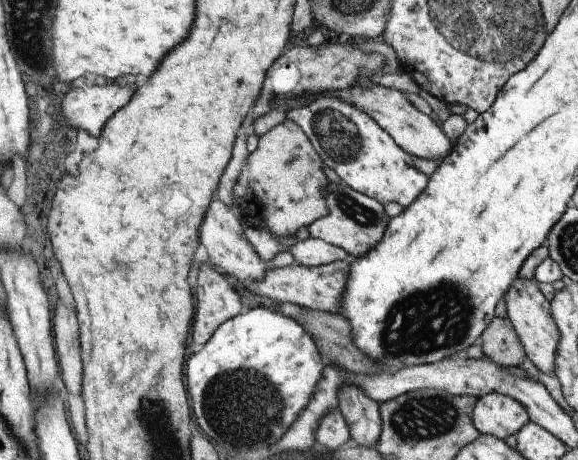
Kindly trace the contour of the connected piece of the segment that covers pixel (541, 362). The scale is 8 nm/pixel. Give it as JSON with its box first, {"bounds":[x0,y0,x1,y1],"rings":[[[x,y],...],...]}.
{"bounds":[504,278,559,373],"rings":[[[517,278],[504,295],[507,317],[513,324],[517,337],[521,340],[527,358],[543,373],[555,373],[559,329],[551,313],[551,303],[539,290],[536,280]]]}

